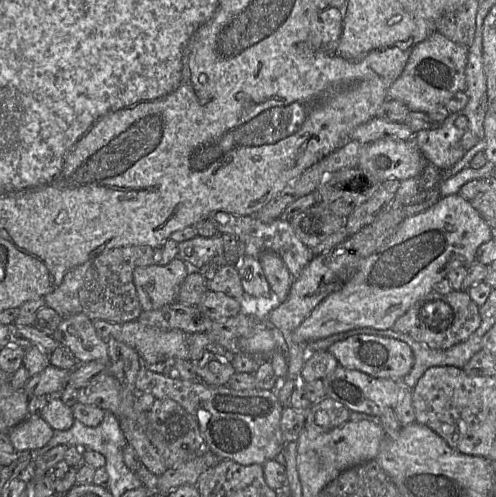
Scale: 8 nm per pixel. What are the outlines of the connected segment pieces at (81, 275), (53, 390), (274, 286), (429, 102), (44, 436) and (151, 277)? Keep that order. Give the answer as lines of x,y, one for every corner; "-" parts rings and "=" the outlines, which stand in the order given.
89,260
71,268
59,286
43,297
46,306
54,309
62,319
81,312
78,293
91,264
=
48,365
43,371
30,377
24,386
24,390
31,396
54,396
67,386
71,370
61,369
=
264,251
258,257
271,293
277,302
284,301
290,292
293,277
282,258
273,251
=
434,30
412,50
401,75
392,83
387,91
387,99
404,103
410,111
428,112
436,105
444,105
456,92
466,90
465,71
469,48
457,44
443,34
=
33,416
11,428
8,435
13,448
22,452
44,447
53,436
53,431
41,416
=
180,258
165,265
136,267
133,282
143,311
156,310
176,301
181,283
191,267

